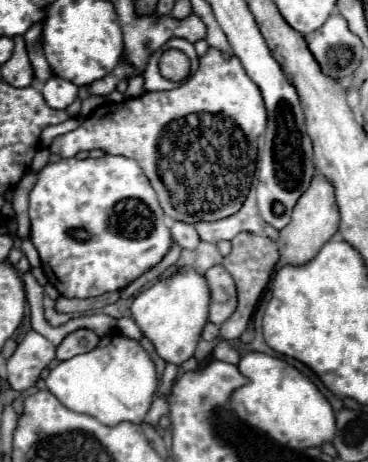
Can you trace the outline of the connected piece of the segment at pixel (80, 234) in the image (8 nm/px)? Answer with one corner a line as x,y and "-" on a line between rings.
103,155
99,159
61,159
49,163
39,171
39,179
29,195
29,217
31,241
41,257
43,273
65,297
85,299
123,289
155,267
171,247
171,231
163,223
157,195
139,163
129,157

